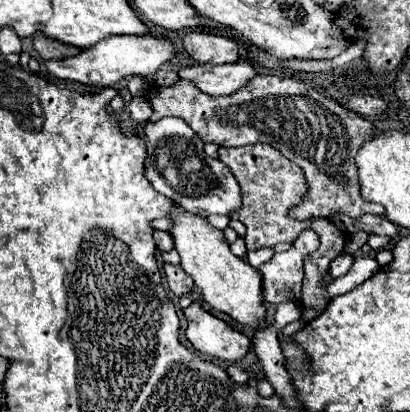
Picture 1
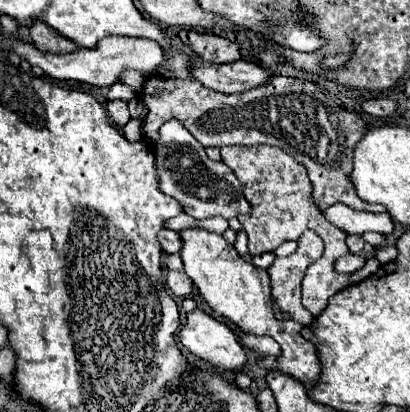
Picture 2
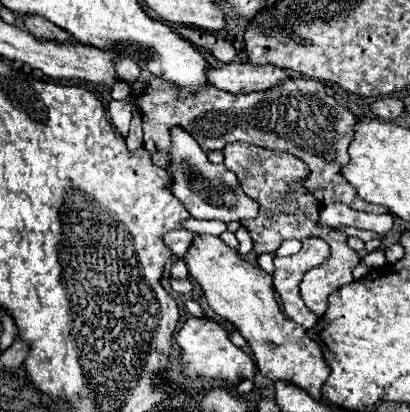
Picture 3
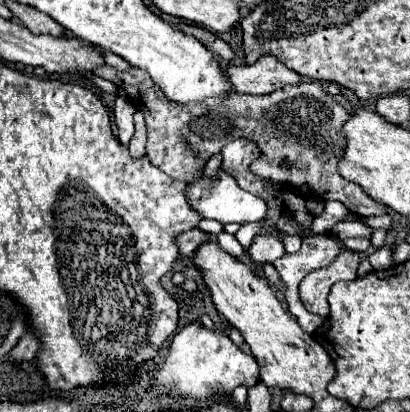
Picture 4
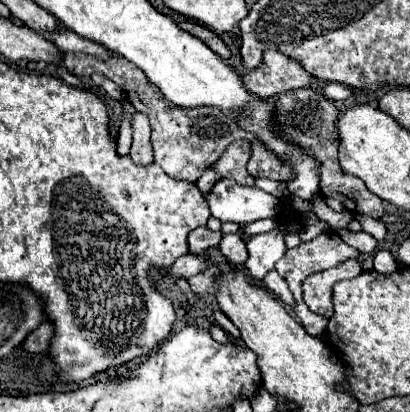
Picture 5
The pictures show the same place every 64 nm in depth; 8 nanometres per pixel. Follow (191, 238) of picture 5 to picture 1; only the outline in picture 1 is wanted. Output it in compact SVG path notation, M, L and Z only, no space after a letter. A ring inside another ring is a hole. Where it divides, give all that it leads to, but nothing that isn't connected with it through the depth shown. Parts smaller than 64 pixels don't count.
M154 230L154 242L156 242L156 248L158 250L164 250L164 252L168 252L168 250L172 250L174 248L174 244L172 244L172 236L168 234L168 232L162 232L162 230Z

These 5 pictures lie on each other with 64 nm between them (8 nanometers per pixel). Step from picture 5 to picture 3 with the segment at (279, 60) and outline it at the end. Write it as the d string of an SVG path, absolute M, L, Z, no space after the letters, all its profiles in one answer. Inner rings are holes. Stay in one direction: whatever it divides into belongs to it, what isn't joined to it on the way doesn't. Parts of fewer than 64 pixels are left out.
M232 62L218 68L210 68L206 72L208 84L216 86L218 90L240 94L240 92L256 92L256 90L268 90L276 86L276 82L282 82L286 72L276 66L254 66L250 62Z

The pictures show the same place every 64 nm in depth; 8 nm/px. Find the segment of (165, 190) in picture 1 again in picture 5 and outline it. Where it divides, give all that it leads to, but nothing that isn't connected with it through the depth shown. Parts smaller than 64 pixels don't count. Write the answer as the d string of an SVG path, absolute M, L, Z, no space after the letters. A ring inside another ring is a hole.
M218 180L208 194L204 194L204 200L208 202L210 216L218 218L220 222L236 222L236 224L250 224L254 220L262 218L276 218L276 196L260 190L260 188L248 188L240 186L234 180Z

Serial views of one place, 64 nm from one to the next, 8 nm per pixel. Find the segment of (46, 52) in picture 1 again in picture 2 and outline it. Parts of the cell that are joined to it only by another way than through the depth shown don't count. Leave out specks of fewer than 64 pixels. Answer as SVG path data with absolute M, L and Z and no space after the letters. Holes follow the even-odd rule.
M32 24L30 28L30 36L34 46L40 52L52 52L52 54L68 54L68 52L76 52L80 46L72 44L70 40L64 40L64 36L56 36L56 32L52 32L52 28L46 28L46 24Z

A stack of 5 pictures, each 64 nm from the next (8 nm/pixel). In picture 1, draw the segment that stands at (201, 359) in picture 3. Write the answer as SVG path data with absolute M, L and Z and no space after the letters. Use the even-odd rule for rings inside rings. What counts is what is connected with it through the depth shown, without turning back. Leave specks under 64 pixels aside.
M192 302L184 310L184 316L188 320L186 338L192 342L196 350L210 358L236 362L244 358L244 354L252 346L246 334L234 330L224 320L206 312L198 302Z

